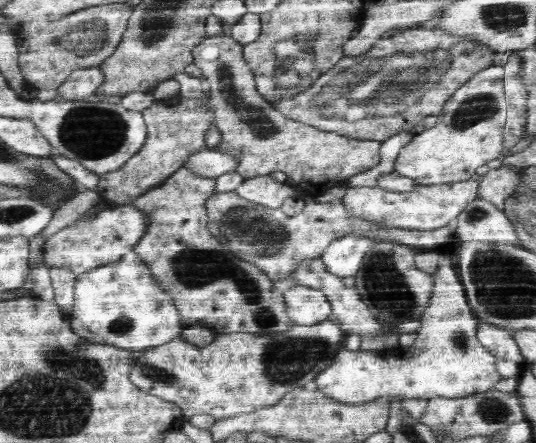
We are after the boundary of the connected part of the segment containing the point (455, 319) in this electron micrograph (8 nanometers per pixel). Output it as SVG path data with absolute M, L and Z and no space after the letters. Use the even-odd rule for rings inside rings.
M455 251L454 255L452 253L439 255L438 269L432 275L434 277L432 297L426 303L428 307L422 311L422 317L420 317L422 325L420 325L416 341L412 345L398 344L374 351L352 351L346 347L340 348L332 363L315 377L313 386L318 387L328 398L346 404L368 403L380 397L390 397L398 400L430 400L437 396L458 398L492 390L494 385L502 378L497 370L498 359L477 338L477 331L481 323L469 306L459 274L458 255Z

